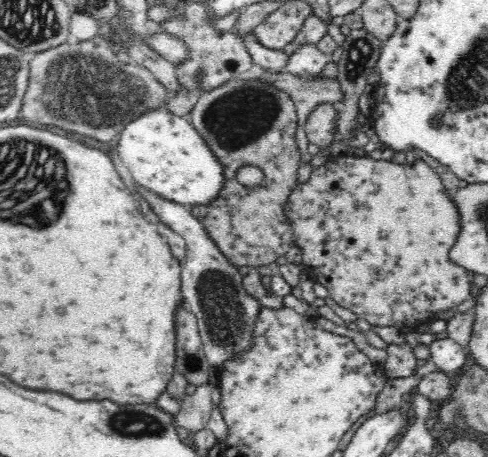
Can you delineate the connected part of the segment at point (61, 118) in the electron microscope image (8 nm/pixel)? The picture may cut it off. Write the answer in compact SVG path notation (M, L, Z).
M104 40L71 41L43 52L30 54L28 84L20 114L26 120L56 124L98 140L118 139L119 132L132 118L148 108L164 107L168 93L144 65L117 61L113 45Z

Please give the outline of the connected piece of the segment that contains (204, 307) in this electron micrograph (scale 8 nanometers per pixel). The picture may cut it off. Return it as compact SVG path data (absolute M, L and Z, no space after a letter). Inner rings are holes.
M134 186L134 193L147 202L162 223L185 240L187 252L184 262L180 264L181 298L197 317L207 361L211 366L220 367L222 361L231 357L234 351L237 353L249 347L252 322L262 301L245 294L241 285L244 276L238 267L228 264L223 258L189 207L168 200L144 186Z

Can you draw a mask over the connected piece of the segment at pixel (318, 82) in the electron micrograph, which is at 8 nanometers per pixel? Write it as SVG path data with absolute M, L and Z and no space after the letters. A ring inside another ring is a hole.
M287 70L282 73L266 71L260 78L271 82L290 95L297 113L297 126L304 131L306 116L318 104L333 104L341 100L340 84L336 78L321 75L314 78L302 77L291 74Z

